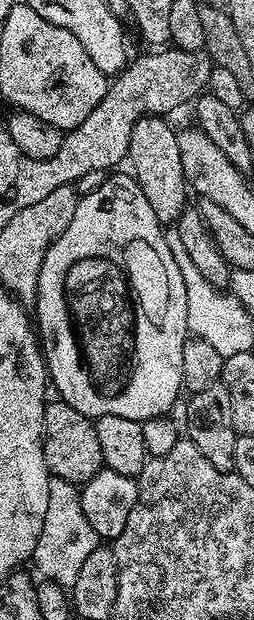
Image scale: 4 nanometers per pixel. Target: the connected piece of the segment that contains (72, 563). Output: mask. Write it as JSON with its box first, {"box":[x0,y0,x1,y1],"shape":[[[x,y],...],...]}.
{"box":[32,477,100,588],"shape":[[[59,477],[49,481],[48,504],[44,515],[44,524],[36,543],[32,563],[42,573],[43,578],[54,581],[63,588],[74,585],[80,575],[81,564],[88,559],[88,554],[95,550],[100,538],[84,516],[81,492],[75,485]]]}

